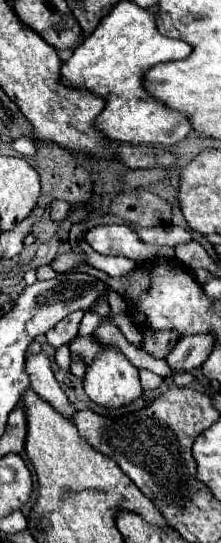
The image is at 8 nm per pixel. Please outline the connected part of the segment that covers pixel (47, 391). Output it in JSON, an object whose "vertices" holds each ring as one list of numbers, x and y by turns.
{"vertices":[[27,352,27,374,31,380,31,388,43,398,47,400,55,410,59,410,65,416,73,416,75,408,71,406,71,402,67,400,65,392,61,390,61,386,57,384,53,372,51,372,51,362,47,358,47,354,39,352,39,354,31,354]]}

